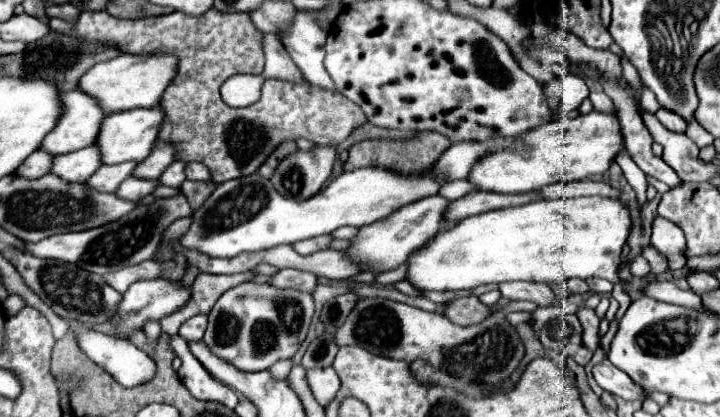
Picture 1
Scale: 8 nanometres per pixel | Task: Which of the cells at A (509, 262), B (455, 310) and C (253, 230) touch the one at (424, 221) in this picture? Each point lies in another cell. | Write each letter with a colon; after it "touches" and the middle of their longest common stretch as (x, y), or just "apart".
A: touches (412, 252)
B: apart
C: touches (392, 212)

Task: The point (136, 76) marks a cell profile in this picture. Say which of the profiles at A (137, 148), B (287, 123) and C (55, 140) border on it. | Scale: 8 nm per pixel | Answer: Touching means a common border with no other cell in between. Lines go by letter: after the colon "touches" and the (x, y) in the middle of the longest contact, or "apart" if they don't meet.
A: touches (131, 109)
B: touches (158, 54)
C: touches (94, 99)

